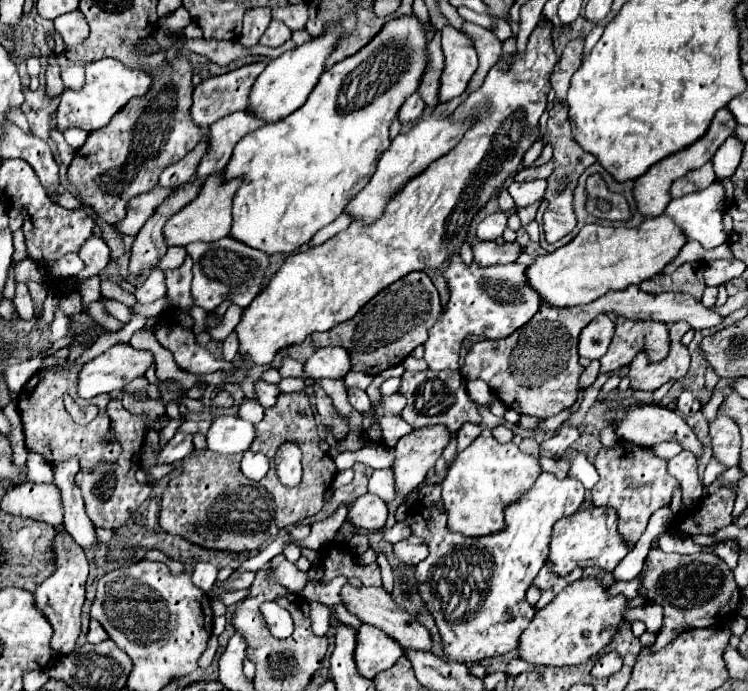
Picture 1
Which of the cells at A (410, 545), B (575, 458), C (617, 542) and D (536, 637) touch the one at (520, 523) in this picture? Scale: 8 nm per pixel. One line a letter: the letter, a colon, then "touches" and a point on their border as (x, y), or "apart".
A: touches (423, 541)
B: touches (578, 480)
C: touches (553, 530)
D: touches (525, 629)

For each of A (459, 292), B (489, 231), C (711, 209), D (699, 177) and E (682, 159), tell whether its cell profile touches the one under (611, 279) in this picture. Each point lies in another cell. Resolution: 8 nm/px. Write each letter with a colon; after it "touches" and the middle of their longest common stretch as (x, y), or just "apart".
A: touches (531, 286)
B: apart
C: touches (676, 225)
D: apart
E: touches (654, 216)

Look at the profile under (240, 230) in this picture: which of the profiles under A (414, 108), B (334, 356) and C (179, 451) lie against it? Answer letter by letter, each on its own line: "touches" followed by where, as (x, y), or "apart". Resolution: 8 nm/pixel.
A: touches (404, 101)
B: apart
C: apart

